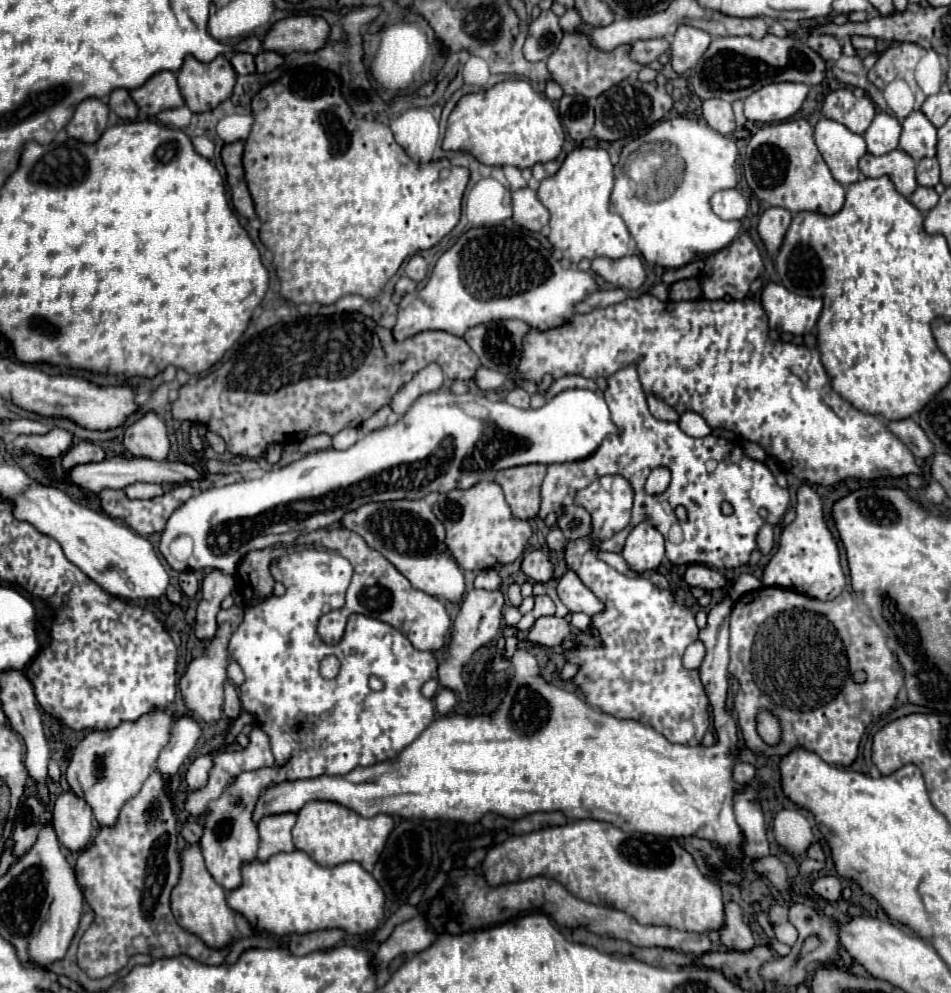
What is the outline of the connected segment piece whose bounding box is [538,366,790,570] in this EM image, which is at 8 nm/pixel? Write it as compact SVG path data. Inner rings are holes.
M626 366L624 370L610 376L604 396L618 434L608 434L600 448L584 460L548 466L548 474L542 484L542 508L538 516L544 520L546 514L556 512L558 526L568 540L586 536L590 532L590 514L584 508L574 506L574 494L600 476L622 474L622 470L628 470L628 482L634 490L632 520L622 532L602 542L600 550L620 552L632 526L648 520L666 538L666 558L674 564L704 564L716 570L748 564L750 552L756 548L756 532L766 522L758 514L760 508L768 510L768 522L776 526L784 518L790 502L788 490L776 484L776 478L768 466L764 462L752 460L740 446L726 438L692 438L684 434L676 422L656 420L648 410L646 392L640 386L636 366ZM710 462L714 462L714 468L710 468ZM658 466L666 466L670 470L670 486L664 494L644 494L644 482L648 474ZM564 468L572 470L566 470L564 474ZM664 500L670 502L670 510L664 510ZM722 502L732 504L734 512L730 516L722 514ZM678 504L688 510L688 524L680 524L684 532L682 542L670 544L668 532L672 524L678 522L674 514L674 508Z

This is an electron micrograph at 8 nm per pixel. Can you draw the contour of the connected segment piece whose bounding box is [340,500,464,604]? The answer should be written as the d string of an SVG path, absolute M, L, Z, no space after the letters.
M396 500L360 506L352 514L344 514L340 524L346 530L360 534L368 546L384 554L388 562L400 570L412 582L416 590L424 590L434 598L444 598L450 604L458 604L464 596L464 576L456 560L448 554L444 546L444 526L434 516L432 508L424 500Z

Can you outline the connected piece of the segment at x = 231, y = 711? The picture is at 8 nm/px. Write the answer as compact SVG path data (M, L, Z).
M226 682L226 698L224 698L224 714L228 718L238 718L242 712L242 704L240 704L240 696L238 696L238 688L230 682Z

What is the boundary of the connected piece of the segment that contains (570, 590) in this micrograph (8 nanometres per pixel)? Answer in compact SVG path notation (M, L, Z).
M568 570L558 580L558 596L570 612L584 612L588 616L604 612L604 604L600 602L600 598L596 598L596 594L580 582L576 572Z

